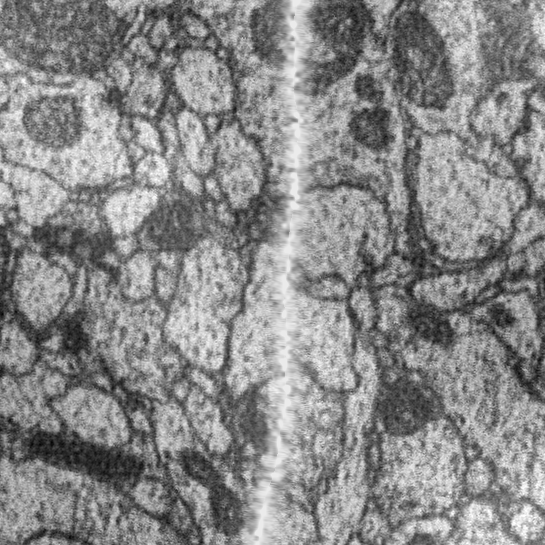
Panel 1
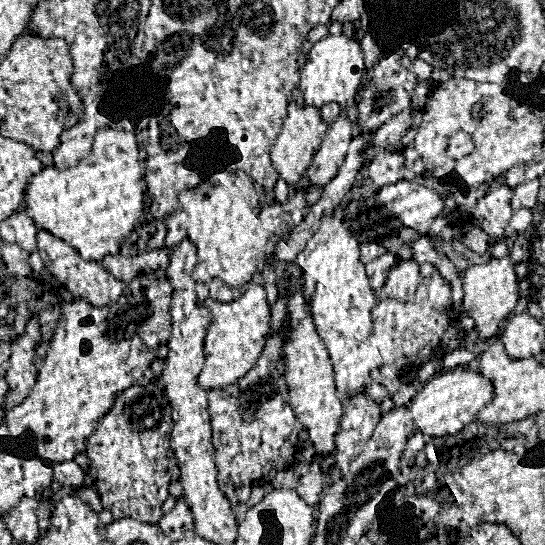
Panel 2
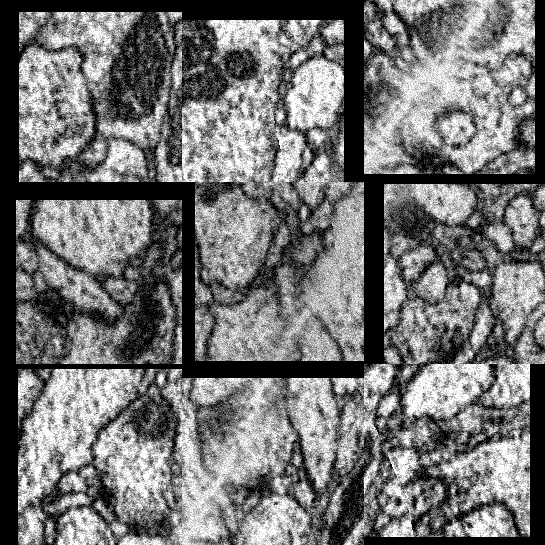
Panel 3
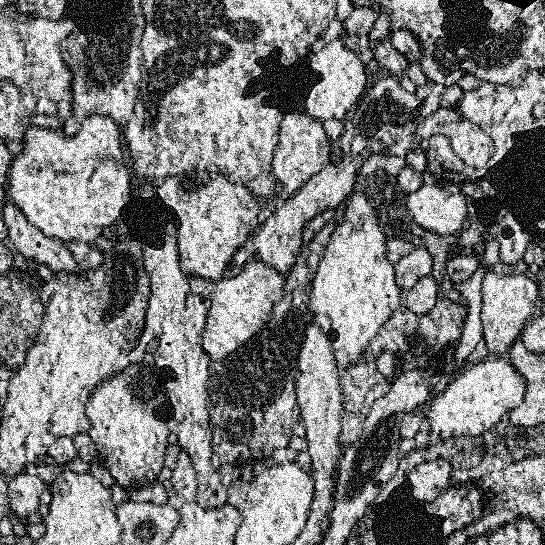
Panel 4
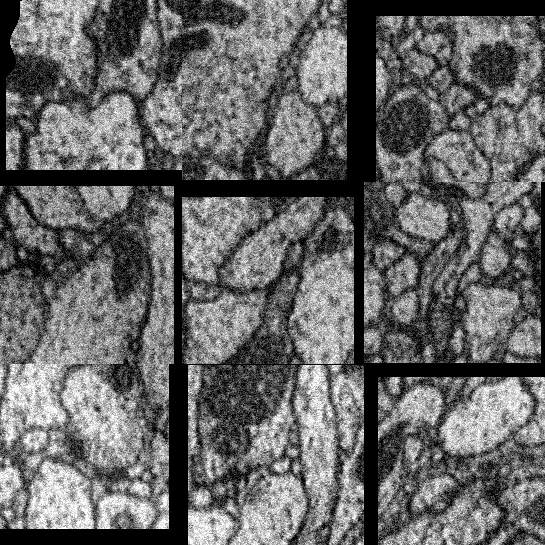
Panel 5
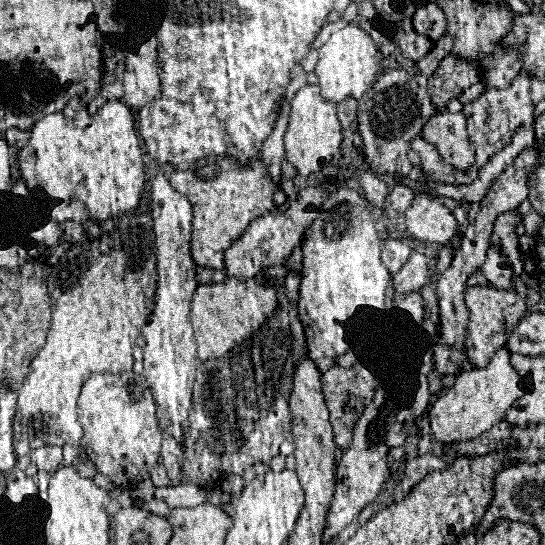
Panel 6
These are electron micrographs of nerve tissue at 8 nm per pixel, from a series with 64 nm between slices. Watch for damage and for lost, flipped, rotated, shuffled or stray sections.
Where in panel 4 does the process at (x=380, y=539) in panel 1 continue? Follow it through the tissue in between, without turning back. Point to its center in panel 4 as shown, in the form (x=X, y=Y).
(x=185, y=481)

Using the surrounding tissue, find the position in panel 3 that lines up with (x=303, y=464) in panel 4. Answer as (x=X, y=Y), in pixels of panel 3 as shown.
(x=299, y=493)

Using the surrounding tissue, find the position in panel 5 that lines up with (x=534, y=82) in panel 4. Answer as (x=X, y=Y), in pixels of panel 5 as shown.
(x=535, y=107)

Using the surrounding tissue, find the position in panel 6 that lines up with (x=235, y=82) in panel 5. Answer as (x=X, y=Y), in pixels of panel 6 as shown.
(x=252, y=84)

